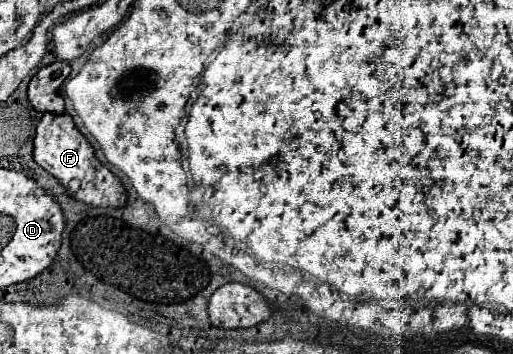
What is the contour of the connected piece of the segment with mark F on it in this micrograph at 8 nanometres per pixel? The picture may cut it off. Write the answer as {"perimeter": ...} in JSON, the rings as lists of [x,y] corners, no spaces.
{"perimeter":[[[44,113],[36,127],[36,139],[34,139],[34,161],[46,169],[52,177],[56,177],[64,187],[70,179],[80,179],[80,189],[72,193],[78,201],[92,205],[92,207],[124,207],[126,203],[126,191],[120,179],[106,169],[94,153],[94,147],[88,143],[88,139],[76,129],[72,117],[68,113]]]}

